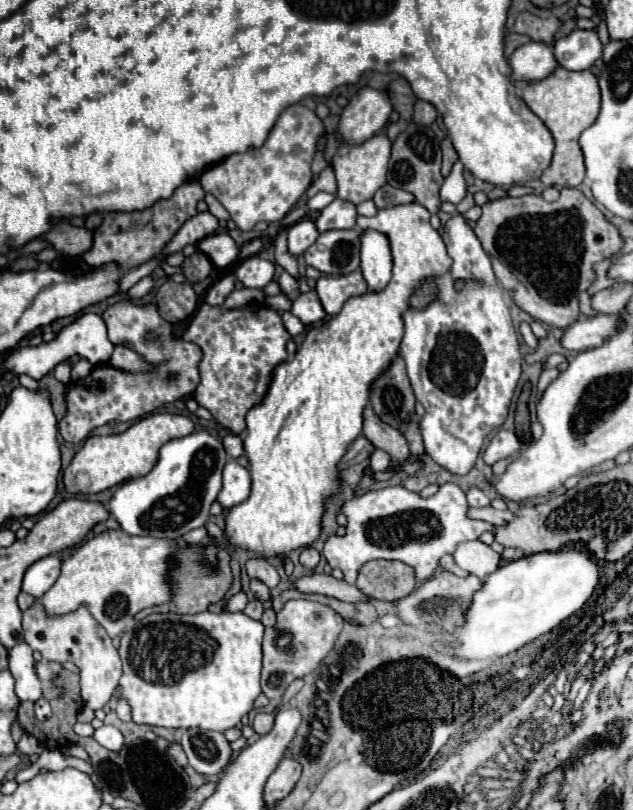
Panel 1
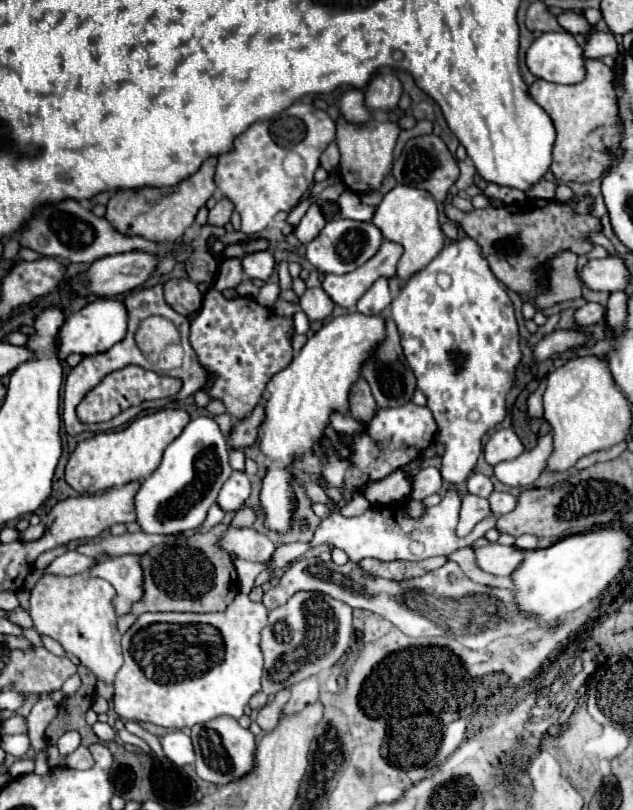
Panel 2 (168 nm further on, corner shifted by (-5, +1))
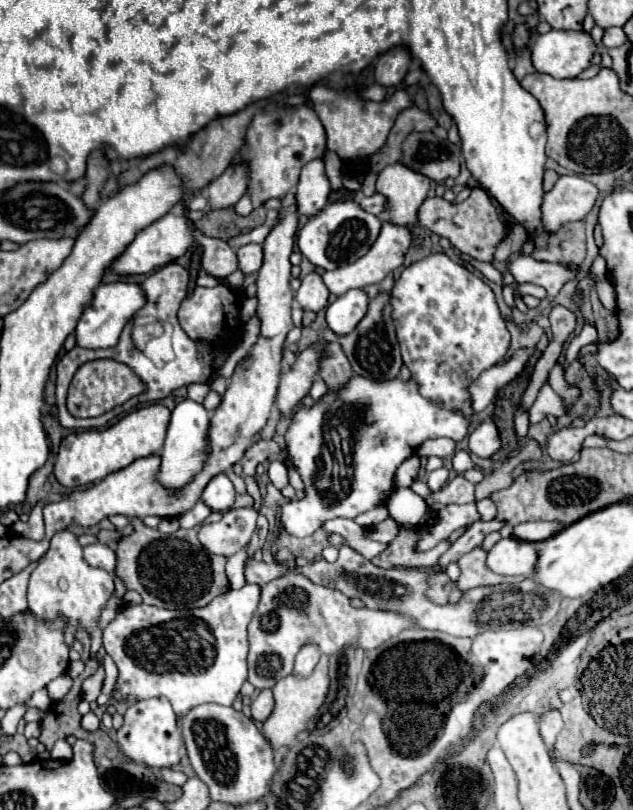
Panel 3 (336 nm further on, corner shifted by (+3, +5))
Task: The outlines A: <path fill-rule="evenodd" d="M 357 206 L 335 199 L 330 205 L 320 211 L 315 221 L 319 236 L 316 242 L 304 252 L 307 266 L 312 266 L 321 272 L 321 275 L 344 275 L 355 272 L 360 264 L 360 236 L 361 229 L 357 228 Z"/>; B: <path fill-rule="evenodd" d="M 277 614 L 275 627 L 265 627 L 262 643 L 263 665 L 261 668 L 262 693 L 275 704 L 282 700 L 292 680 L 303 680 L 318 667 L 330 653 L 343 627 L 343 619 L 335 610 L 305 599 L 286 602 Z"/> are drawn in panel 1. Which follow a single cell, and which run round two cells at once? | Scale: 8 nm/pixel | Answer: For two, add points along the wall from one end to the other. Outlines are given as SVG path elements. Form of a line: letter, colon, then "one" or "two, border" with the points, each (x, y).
A: two, border (356, 227), (350, 229), (327, 229), (319, 233)
B: one

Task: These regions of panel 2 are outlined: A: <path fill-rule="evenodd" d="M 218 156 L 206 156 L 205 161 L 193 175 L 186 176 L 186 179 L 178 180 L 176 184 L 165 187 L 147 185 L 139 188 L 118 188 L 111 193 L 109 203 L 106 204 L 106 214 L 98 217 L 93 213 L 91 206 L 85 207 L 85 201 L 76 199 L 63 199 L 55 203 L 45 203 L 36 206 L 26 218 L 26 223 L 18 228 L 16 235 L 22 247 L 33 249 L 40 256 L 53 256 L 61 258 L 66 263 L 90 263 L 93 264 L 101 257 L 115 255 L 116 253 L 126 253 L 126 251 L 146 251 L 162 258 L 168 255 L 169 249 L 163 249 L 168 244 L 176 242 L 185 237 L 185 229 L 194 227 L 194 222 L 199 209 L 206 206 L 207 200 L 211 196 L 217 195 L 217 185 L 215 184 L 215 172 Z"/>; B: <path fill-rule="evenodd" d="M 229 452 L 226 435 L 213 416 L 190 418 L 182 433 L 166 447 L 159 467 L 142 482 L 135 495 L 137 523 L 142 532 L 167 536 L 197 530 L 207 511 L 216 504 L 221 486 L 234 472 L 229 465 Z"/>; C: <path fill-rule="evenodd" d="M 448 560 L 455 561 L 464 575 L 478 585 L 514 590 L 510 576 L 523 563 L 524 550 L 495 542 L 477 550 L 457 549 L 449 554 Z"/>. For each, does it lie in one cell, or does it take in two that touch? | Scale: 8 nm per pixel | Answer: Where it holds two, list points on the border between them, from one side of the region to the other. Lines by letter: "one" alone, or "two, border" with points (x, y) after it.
A: two, border (104, 218), (125, 234), (137, 234), (148, 240), (163, 243)
B: one
C: two, border (474, 550), (476, 563), (486, 572), (509, 577)

